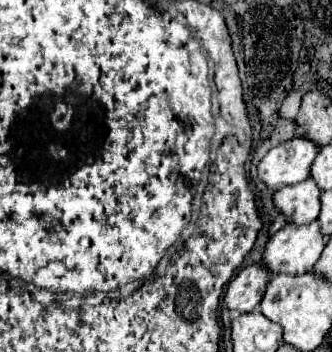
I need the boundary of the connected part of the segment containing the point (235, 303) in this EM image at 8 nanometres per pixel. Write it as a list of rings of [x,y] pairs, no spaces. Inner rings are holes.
[[[253,264],[245,266],[235,280],[229,282],[227,292],[225,292],[225,304],[231,312],[243,314],[243,312],[253,312],[259,302],[263,300],[263,294],[267,290],[271,272],[263,264]]]

